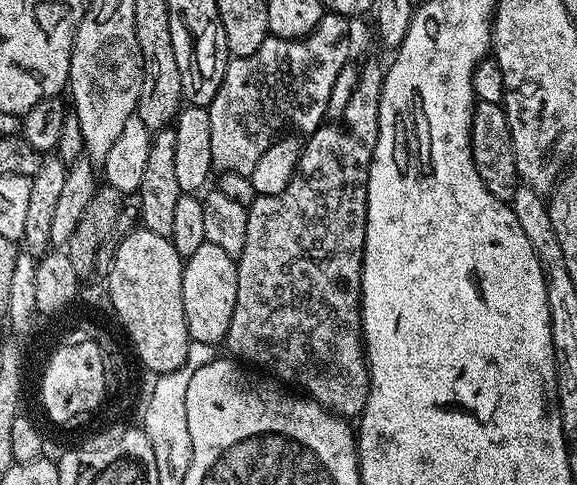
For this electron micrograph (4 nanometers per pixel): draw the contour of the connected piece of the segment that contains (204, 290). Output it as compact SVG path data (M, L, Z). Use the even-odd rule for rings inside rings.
M205 243L186 257L181 282L181 298L185 306L187 334L191 340L222 345L227 338L229 322L233 322L233 306L237 306L237 260L218 246Z

